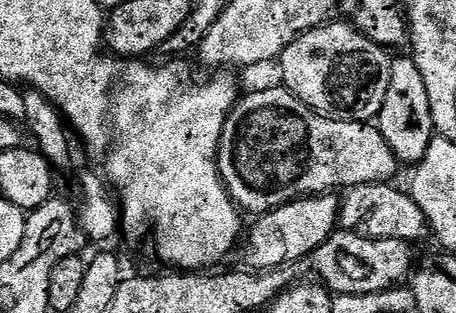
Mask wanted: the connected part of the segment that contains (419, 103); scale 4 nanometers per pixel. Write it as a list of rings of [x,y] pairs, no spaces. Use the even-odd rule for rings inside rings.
[[[404,57],[392,61],[390,87],[386,87],[386,103],[382,103],[378,128],[388,146],[394,151],[397,162],[404,164],[405,161],[412,167],[426,155],[434,136],[434,126],[430,115],[430,95],[426,95],[422,71],[418,71],[415,61]]]

